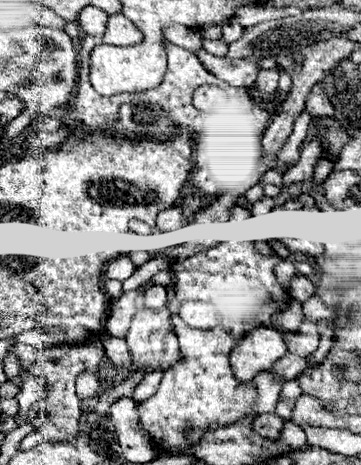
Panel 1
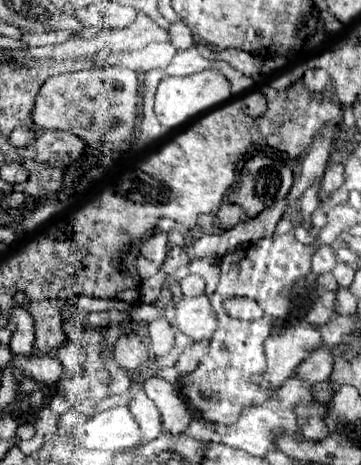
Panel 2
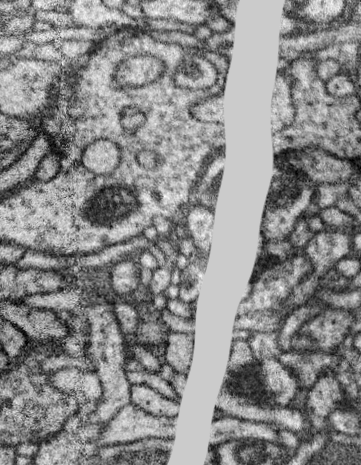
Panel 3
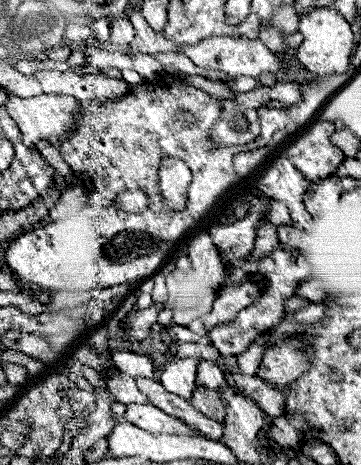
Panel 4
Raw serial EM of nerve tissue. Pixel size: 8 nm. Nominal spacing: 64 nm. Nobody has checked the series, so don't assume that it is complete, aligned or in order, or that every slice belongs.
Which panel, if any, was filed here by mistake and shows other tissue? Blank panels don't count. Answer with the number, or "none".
none

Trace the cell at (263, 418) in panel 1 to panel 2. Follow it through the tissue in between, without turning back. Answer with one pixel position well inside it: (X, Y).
(314, 430)

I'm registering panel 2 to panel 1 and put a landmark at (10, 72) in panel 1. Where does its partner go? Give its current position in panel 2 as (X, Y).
(77, 117)

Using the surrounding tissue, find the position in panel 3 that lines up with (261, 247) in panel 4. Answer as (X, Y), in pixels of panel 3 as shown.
(301, 233)

